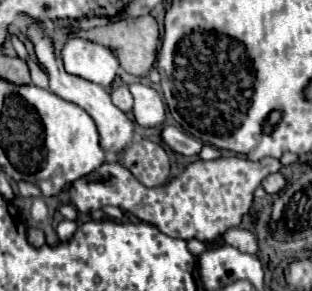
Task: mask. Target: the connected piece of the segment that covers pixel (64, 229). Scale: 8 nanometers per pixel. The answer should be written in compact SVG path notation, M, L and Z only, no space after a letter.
M68 219L60 221L58 227L56 227L56 233L58 233L60 241L68 241L68 239L74 235L76 227L78 227L78 221L68 221Z

